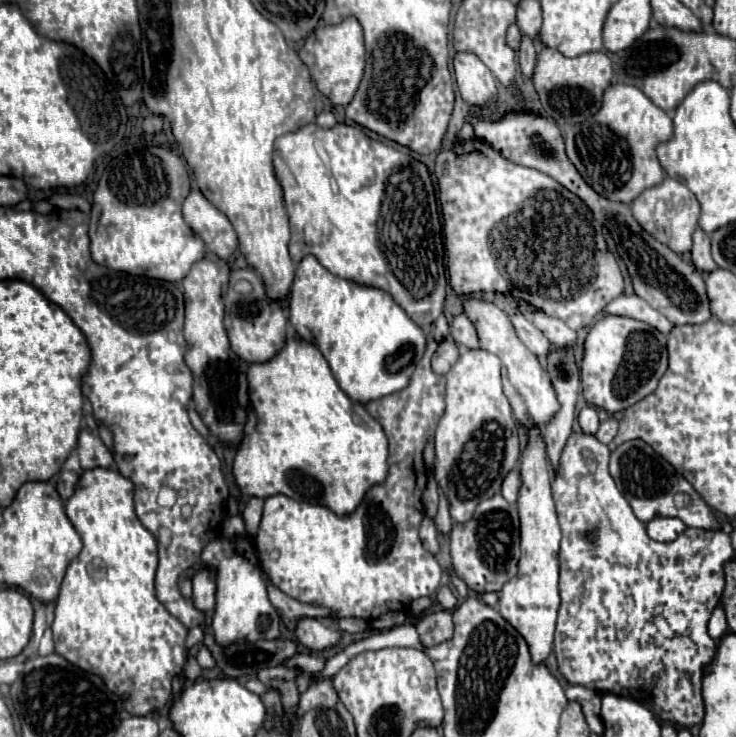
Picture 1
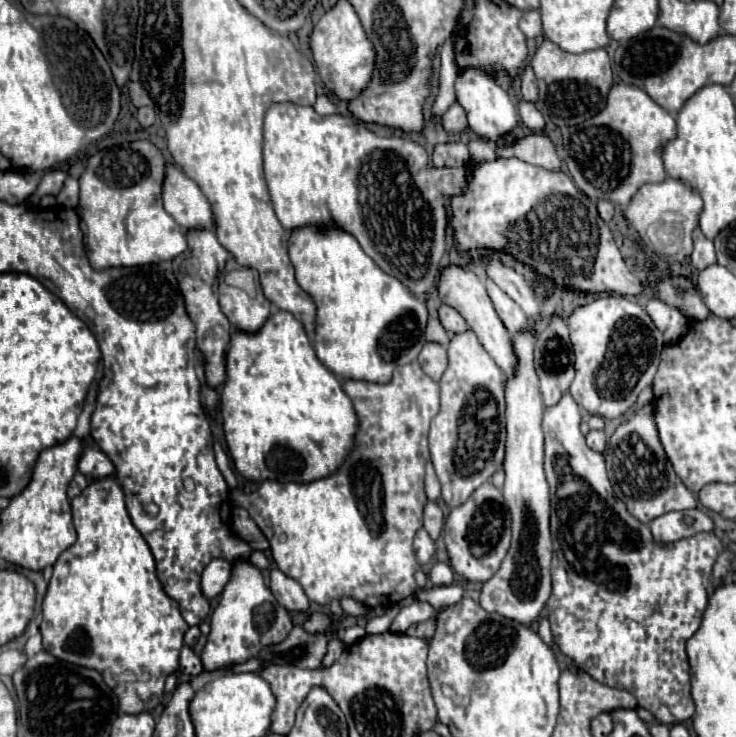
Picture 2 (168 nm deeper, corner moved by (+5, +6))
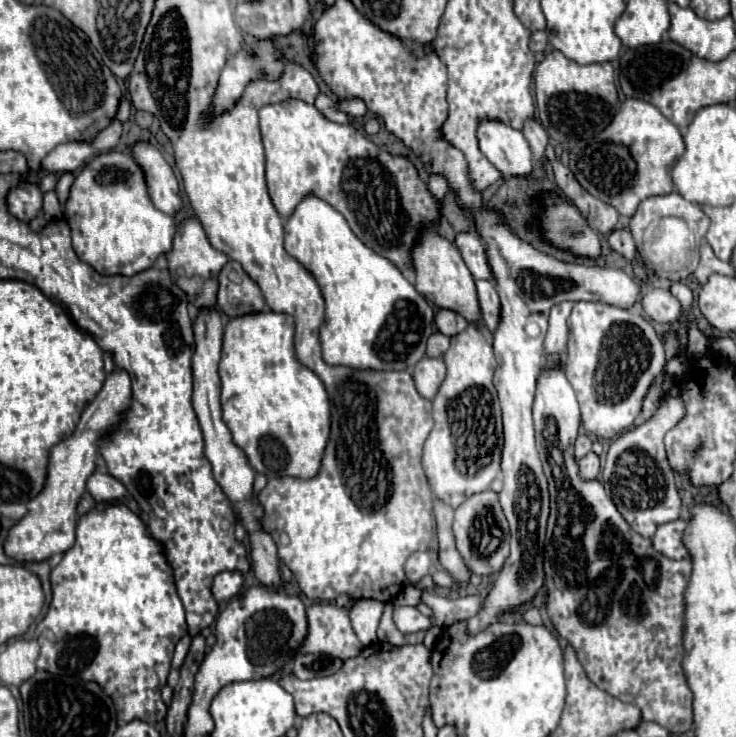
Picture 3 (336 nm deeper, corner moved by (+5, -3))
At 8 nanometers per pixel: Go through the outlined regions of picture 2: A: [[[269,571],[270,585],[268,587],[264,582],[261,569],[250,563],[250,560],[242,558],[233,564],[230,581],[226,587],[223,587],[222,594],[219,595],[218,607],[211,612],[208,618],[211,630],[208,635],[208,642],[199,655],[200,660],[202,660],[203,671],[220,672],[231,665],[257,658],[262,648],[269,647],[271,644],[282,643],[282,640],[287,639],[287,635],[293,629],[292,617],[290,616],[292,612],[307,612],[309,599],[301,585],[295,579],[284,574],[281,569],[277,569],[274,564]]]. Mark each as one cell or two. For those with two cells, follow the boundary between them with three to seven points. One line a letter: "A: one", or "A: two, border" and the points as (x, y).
A: two, border (269, 587), (273, 596), (291, 612)

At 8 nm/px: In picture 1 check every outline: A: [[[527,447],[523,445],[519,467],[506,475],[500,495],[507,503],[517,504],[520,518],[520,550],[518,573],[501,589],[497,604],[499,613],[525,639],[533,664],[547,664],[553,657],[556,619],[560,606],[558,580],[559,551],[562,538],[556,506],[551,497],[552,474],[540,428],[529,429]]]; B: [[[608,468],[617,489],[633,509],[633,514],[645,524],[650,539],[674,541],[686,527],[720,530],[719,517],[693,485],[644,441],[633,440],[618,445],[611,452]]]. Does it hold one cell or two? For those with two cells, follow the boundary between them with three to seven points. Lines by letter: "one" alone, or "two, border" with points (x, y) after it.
A: two, border (519, 467), (521, 483), (516, 503)
B: two, border (645, 524), (654, 516), (672, 516), (678, 518), (686, 526)

